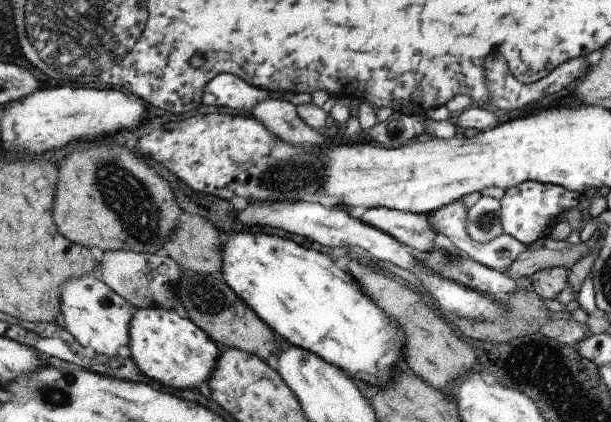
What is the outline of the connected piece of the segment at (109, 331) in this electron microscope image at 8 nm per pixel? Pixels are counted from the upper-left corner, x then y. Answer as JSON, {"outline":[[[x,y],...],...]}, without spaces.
{"outline":[[[97,273],[66,282],[60,290],[61,324],[81,346],[93,348],[97,354],[115,357],[119,354],[119,348],[128,346],[134,310],[134,306],[113,292]]]}

